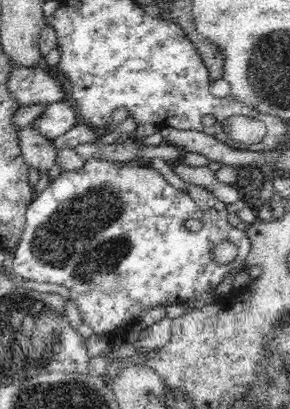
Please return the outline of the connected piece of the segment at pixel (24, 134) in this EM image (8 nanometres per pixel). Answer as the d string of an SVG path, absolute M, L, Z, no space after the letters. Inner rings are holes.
M30 124L19 130L22 157L31 171L42 178L57 162L59 150L52 139L43 136L34 125Z

